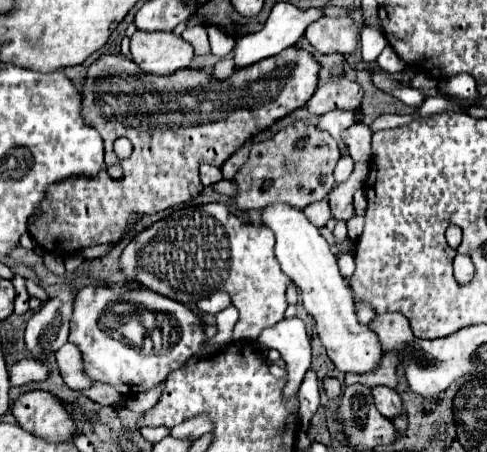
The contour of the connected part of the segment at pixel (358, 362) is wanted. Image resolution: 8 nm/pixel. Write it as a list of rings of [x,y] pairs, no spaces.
[[[272,205],[262,211],[262,221],[268,225],[276,235],[274,247],[275,256],[282,271],[298,285],[302,291],[302,301],[306,311],[316,321],[318,337],[334,363],[340,371],[352,373],[372,373],[380,367],[382,361],[382,347],[380,339],[368,325],[362,325],[356,317],[354,297],[350,287],[346,285],[344,277],[338,271],[336,257],[330,251],[330,245],[320,235],[318,227],[314,227],[306,215],[290,205]]]

